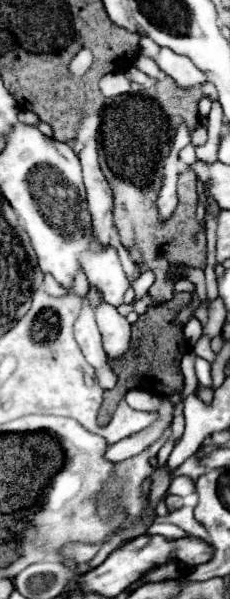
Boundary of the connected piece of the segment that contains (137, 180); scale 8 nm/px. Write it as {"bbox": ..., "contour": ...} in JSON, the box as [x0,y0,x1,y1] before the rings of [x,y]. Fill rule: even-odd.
{"bbox":[100,78,206,304],"contour":[[[162,78],[150,90],[128,96],[120,104],[110,104],[104,110],[102,140],[100,140],[100,166],[114,192],[114,222],[120,232],[124,248],[140,272],[152,270],[156,282],[150,286],[148,296],[154,304],[166,302],[174,296],[174,284],[170,276],[180,266],[206,268],[206,236],[196,218],[198,192],[196,176],[190,168],[178,176],[178,206],[168,220],[160,220],[156,206],[158,192],[164,182],[164,152],[174,140],[174,132],[184,124],[190,132],[200,124],[198,100],[202,90],[182,90],[172,78]]]}

